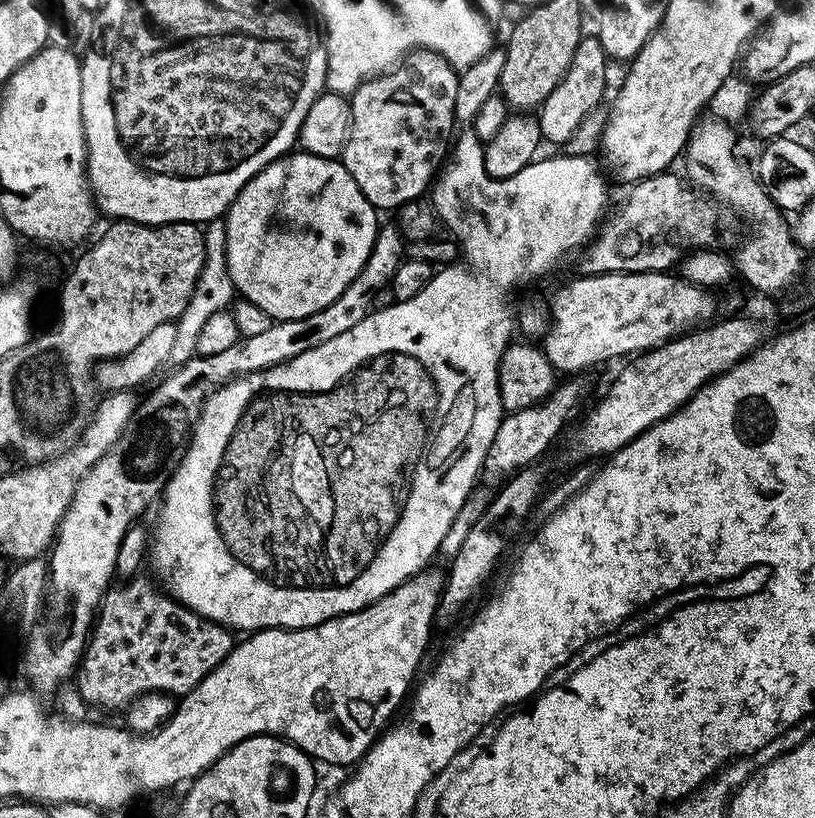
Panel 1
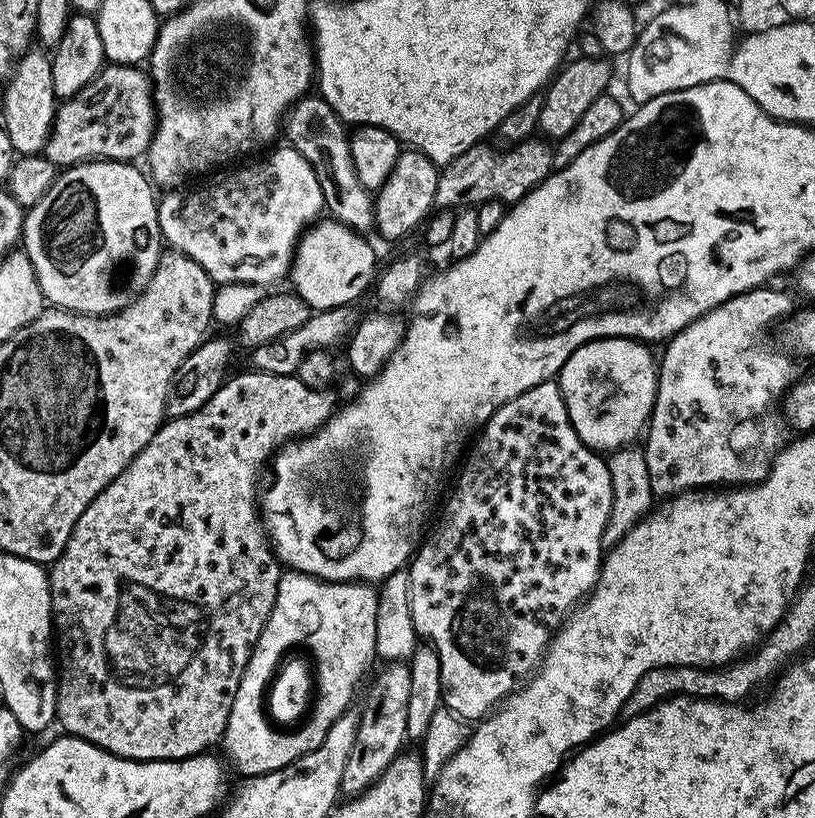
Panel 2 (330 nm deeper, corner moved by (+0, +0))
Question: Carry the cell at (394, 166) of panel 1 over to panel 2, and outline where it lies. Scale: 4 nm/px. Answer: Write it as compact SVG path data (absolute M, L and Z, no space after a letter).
M415 150L401 151L390 178L374 194L374 228L384 240L400 240L412 231L419 229L427 221L434 208L434 194L438 190L438 166L430 162L422 153Z

